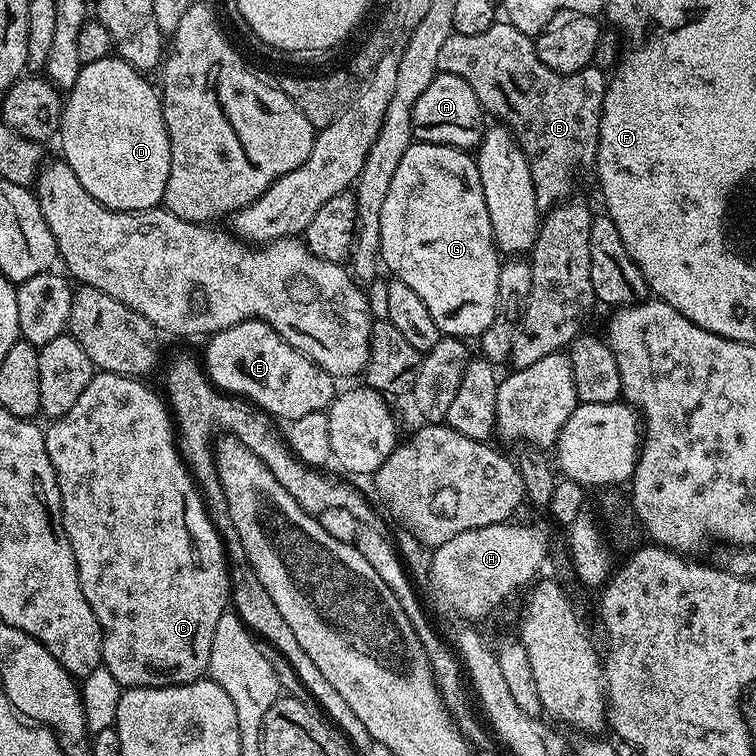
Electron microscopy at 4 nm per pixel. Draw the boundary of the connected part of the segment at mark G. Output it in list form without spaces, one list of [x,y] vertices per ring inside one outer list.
[[[413,142],[402,154],[386,202],[382,202],[380,215],[379,259],[392,271],[395,279],[406,282],[430,310],[430,318],[445,337],[480,338],[498,319],[496,299],[502,292],[501,253],[492,237],[490,214],[486,210],[486,194],[482,194],[482,178],[475,159],[467,151],[452,148],[449,144]]]

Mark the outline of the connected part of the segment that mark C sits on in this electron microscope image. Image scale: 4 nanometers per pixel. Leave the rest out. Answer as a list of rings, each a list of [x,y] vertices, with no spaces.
[[[97,371],[86,386],[86,390],[82,390],[78,402],[70,406],[65,416],[53,419],[49,423],[52,425],[47,425],[44,434],[46,450],[50,454],[50,462],[54,466],[54,474],[60,487],[64,529],[74,550],[82,594],[86,594],[86,602],[90,602],[104,635],[102,666],[110,670],[110,674],[114,674],[121,689],[165,688],[189,684],[201,679],[208,671],[210,646],[214,642],[214,630],[218,626],[218,618],[230,604],[230,565],[224,551],[224,541],[216,533],[216,527],[212,525],[208,511],[204,508],[200,490],[192,481],[188,467],[180,457],[178,437],[167,403],[161,397],[159,400],[144,383],[145,381],[140,378]]]

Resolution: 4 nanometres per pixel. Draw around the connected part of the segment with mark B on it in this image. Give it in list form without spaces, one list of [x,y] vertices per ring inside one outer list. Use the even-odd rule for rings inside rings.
[[[497,22],[482,34],[458,34],[453,32],[442,45],[436,63],[439,71],[454,74],[474,90],[480,107],[489,117],[503,124],[518,146],[526,154],[530,166],[530,178],[534,178],[534,198],[541,210],[551,210],[569,195],[576,171],[580,167],[591,169],[596,162],[600,145],[600,115],[604,109],[606,76],[595,66],[583,68],[574,74],[558,74],[547,68],[538,58],[536,41],[529,33],[518,30],[513,24]]]

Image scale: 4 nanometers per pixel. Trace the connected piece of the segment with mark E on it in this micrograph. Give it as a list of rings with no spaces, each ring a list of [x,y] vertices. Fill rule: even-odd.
[[[246,320],[238,322],[237,325],[230,326],[229,329],[224,329],[221,332],[212,334],[207,342],[209,342],[208,349],[205,350],[204,356],[202,355],[202,363],[207,371],[209,380],[211,380],[220,391],[247,400],[249,404],[261,408],[262,411],[268,413],[269,416],[275,418],[277,421],[287,422],[294,418],[302,418],[306,414],[325,411],[332,405],[333,400],[335,400],[338,395],[338,387],[336,388],[337,381],[331,374],[318,367],[309,356],[304,356],[297,348],[290,346],[290,342],[286,342],[281,338],[265,320]]]

